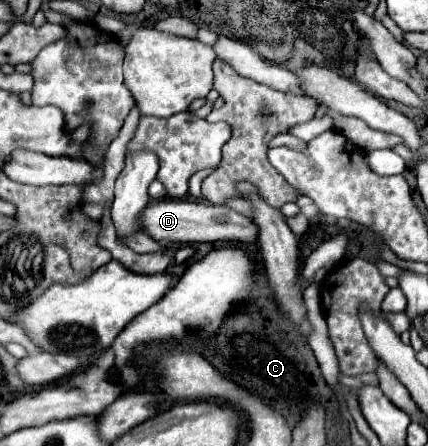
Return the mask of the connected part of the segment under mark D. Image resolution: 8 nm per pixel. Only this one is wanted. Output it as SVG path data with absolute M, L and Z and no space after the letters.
M153 200L143 210L143 222L147 222L147 234L157 242L173 242L173 244L193 244L193 242L237 242L237 244L255 244L259 238L257 224L227 208L201 204L193 200Z

